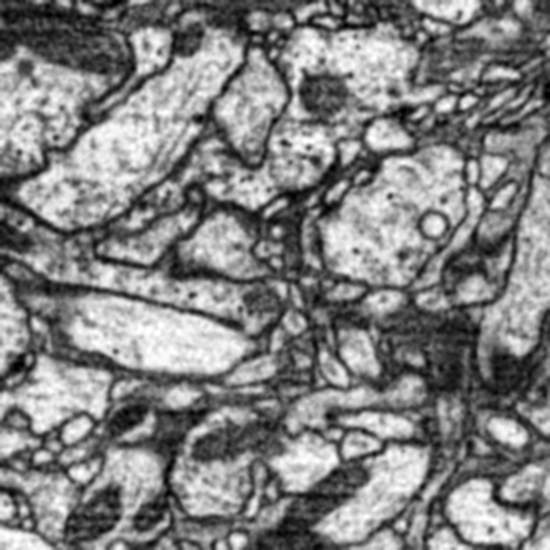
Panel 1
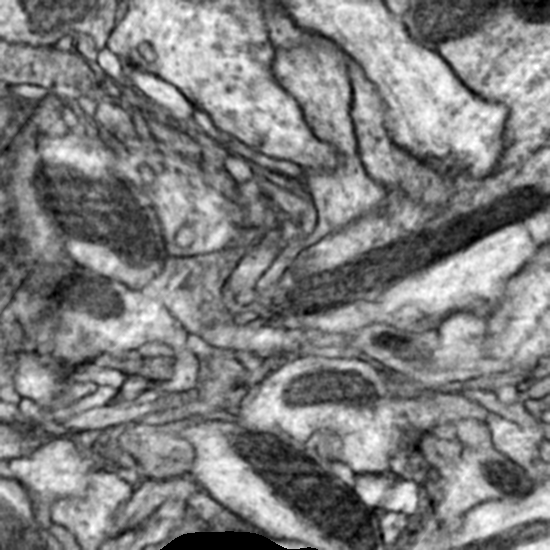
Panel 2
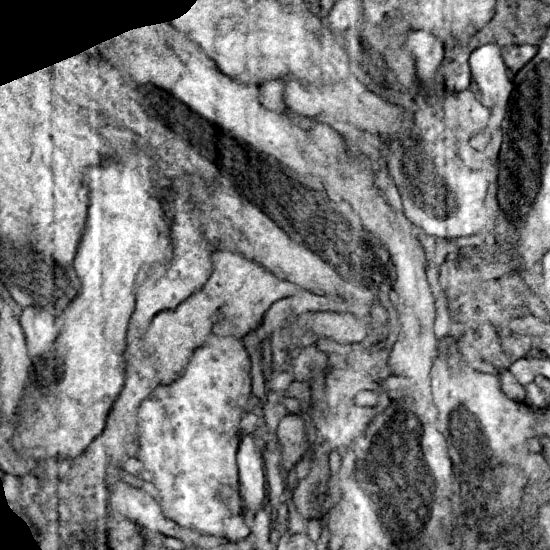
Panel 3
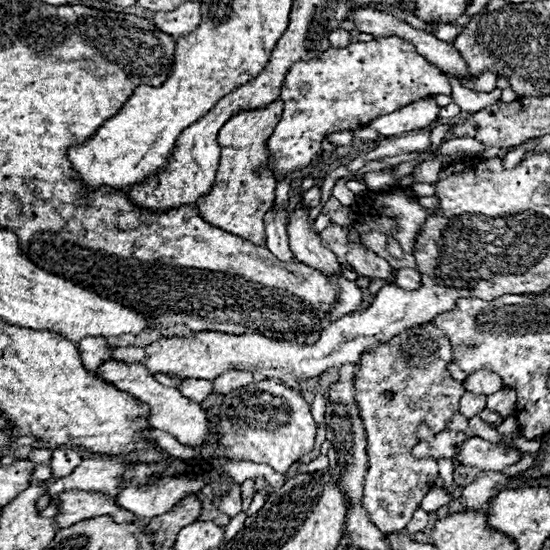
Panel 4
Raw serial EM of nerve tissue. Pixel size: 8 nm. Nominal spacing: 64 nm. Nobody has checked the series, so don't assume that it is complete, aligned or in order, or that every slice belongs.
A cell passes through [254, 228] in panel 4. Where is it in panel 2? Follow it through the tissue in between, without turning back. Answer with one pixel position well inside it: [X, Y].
[318, 80]

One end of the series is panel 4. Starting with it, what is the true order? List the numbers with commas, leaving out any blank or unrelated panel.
4, 3, 2, 1

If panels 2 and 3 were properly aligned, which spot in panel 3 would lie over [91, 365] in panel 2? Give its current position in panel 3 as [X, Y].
[520, 396]

